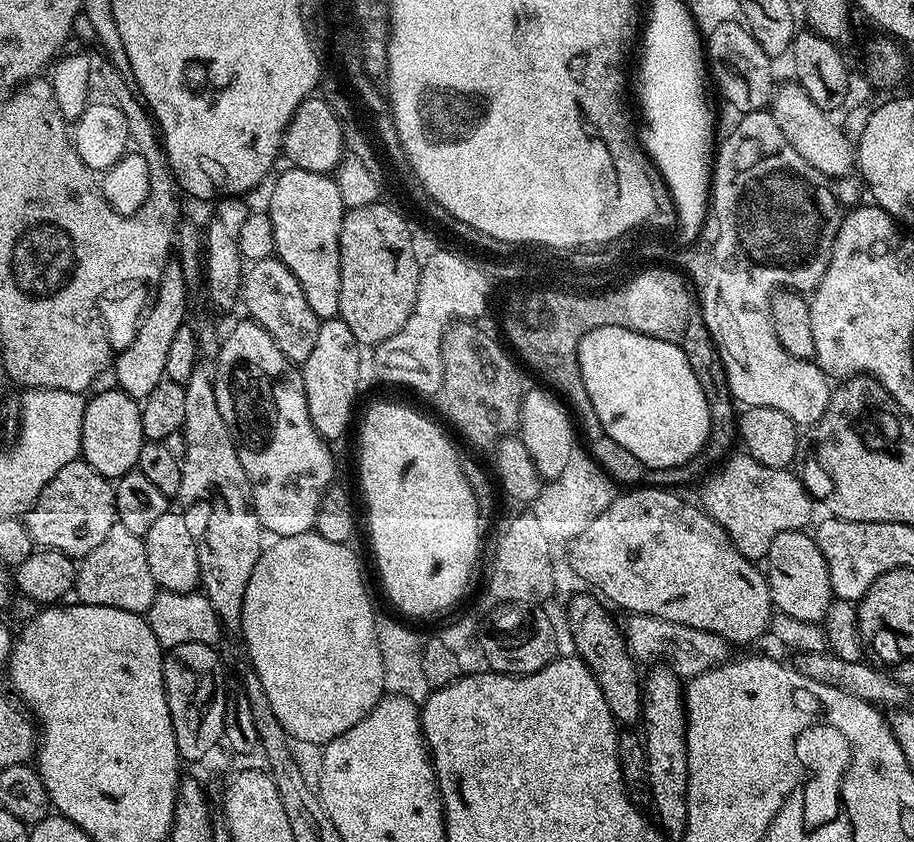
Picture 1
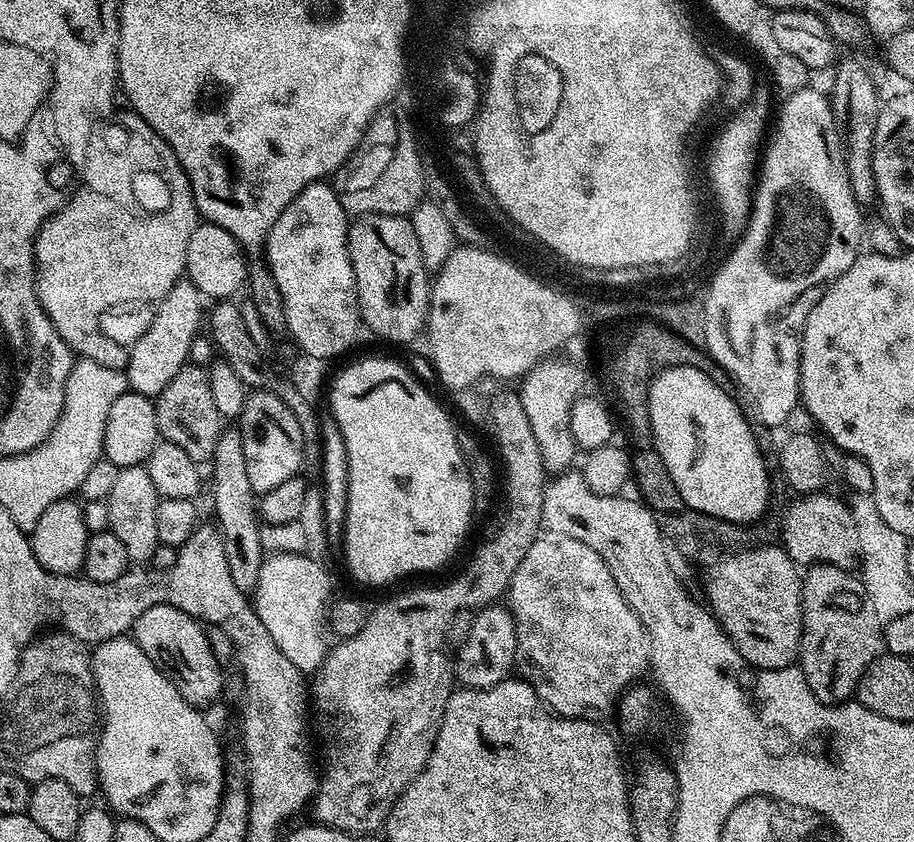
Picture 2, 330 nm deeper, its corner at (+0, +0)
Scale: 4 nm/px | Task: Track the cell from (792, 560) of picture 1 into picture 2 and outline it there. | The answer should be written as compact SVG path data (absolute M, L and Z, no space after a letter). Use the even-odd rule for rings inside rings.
M813 564L803 573L800 597L804 625L798 666L814 698L823 704L851 701L862 674L882 652L882 623L875 616L861 577L833 564Z

